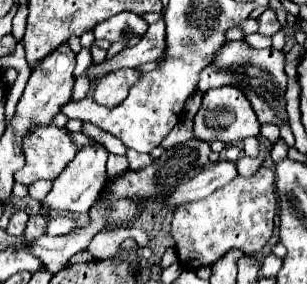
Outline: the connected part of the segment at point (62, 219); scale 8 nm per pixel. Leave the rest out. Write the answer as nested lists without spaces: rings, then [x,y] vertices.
[[[55,216],[53,220],[49,220],[49,228],[47,228],[47,234],[51,236],[61,236],[61,234],[67,234],[75,230],[75,220],[73,218],[67,218],[67,216]]]

